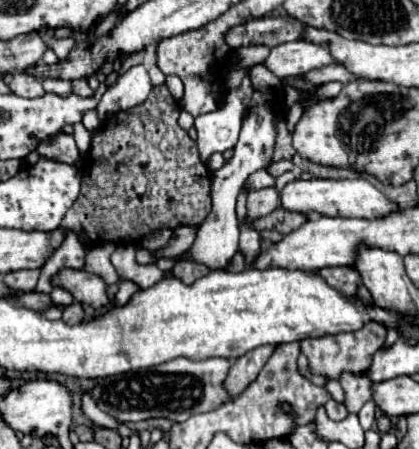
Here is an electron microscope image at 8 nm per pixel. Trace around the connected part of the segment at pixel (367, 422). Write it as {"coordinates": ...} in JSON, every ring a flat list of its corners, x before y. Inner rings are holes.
{"coordinates":[[373,402,363,404,363,408,357,412,357,416,359,416,361,428,373,428,373,424,375,424,375,404]]}

